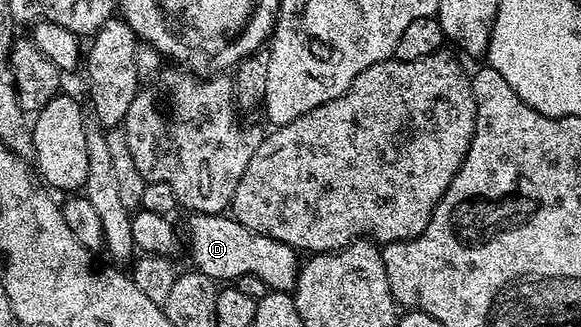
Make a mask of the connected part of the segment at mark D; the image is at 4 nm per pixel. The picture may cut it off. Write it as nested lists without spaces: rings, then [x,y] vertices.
[[[191,213],[188,216],[187,221],[187,237],[185,233],[185,245],[191,248],[191,261],[196,270],[198,272],[204,273],[205,275],[209,275],[213,278],[217,283],[234,283],[241,275],[257,275],[257,279],[261,279],[267,284],[268,290],[271,291],[291,291],[295,288],[295,280],[299,277],[299,267],[301,264],[301,257],[296,250],[289,248],[285,243],[281,243],[277,239],[269,239],[265,235],[261,235],[260,233],[254,233],[253,231],[249,231],[249,227],[245,227],[240,221],[235,220],[234,217],[230,215],[224,215],[223,213]]]

